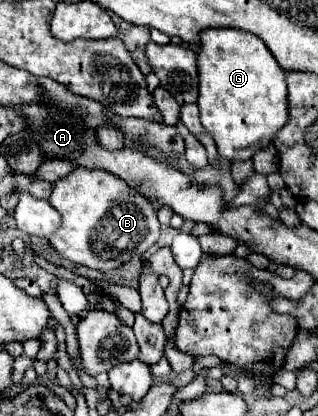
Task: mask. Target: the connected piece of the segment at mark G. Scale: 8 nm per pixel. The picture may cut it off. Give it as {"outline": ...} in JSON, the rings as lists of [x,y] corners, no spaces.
{"outline":[[[205,28],[199,34],[199,110],[201,110],[201,124],[213,136],[219,154],[229,160],[247,160],[251,152],[257,148],[267,146],[269,138],[275,136],[279,128],[287,124],[287,82],[285,72],[279,68],[277,60],[269,52],[269,48],[257,36],[251,36],[243,30],[225,30],[225,28]]]}

